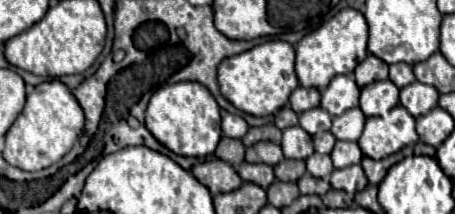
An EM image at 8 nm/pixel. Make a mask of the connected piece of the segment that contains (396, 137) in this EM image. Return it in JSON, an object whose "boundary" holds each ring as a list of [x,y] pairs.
{"boundary":[[[394,107],[386,117],[368,117],[358,145],[370,159],[384,159],[406,145],[418,141],[414,117],[402,107]]]}

